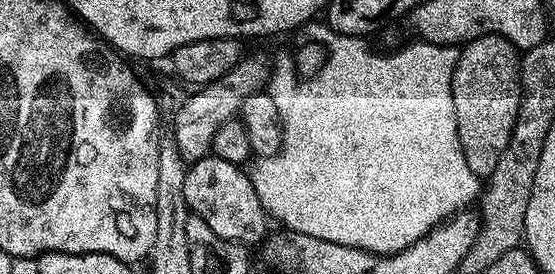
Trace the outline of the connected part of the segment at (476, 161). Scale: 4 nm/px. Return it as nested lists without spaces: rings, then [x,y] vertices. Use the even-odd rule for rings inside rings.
[[[499,34],[474,38],[460,49],[459,59],[451,77],[453,108],[457,116],[457,132],[469,169],[480,180],[491,177],[501,152],[509,144],[513,124],[521,104],[523,90],[519,86],[520,51]]]

